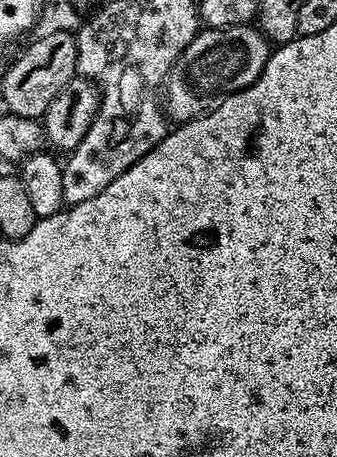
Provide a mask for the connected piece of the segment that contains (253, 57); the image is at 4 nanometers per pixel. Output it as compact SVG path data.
M255 25L201 29L180 53L162 86L162 106L173 123L188 122L213 110L227 94L237 94L260 77L270 43Z

